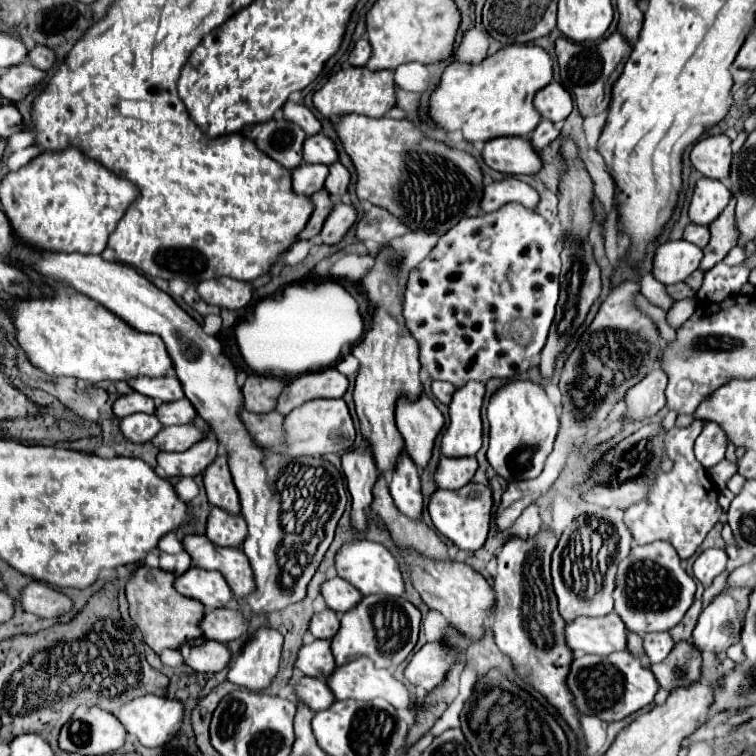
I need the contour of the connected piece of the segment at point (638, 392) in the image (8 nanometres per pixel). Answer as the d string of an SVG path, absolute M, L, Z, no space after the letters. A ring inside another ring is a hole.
M662 369L648 373L640 383L628 389L626 395L626 421L640 421L658 413L666 405L664 389L668 377Z

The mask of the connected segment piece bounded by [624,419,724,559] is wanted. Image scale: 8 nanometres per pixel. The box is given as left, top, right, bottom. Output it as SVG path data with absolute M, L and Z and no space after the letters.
M696 419L690 427L674 427L666 433L666 457L674 461L670 473L660 473L650 489L646 501L636 503L624 511L624 523L630 529L638 545L648 545L652 541L668 541L678 551L682 559L688 559L696 553L706 533L720 521L724 509L718 505L718 491L708 477L706 469L696 461L692 449L694 441L700 435L702 421Z

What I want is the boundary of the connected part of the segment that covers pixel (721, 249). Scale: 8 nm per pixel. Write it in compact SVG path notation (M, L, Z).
M732 197L728 207L722 211L722 215L710 225L710 243L704 247L704 259L700 263L702 271L708 271L716 263L720 263L726 257L726 253L736 245L738 229L734 219L734 205L736 199Z

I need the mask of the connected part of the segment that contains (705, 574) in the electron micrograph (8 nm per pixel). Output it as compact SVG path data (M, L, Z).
M706 549L694 561L694 567L692 567L694 569L694 577L704 587L710 587L712 579L726 569L726 563L728 563L728 555L726 555L724 549Z

